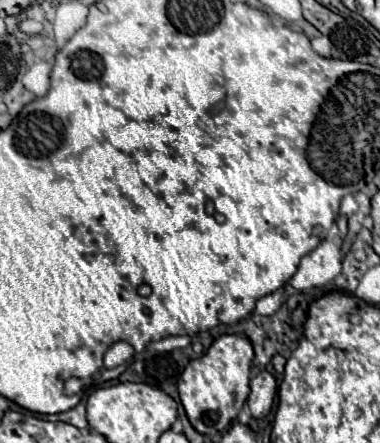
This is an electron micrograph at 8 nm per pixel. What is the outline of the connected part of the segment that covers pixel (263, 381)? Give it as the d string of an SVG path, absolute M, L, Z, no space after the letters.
M259 370L251 378L251 394L247 398L247 406L251 410L253 418L263 418L275 400L277 394L277 382L267 370Z

